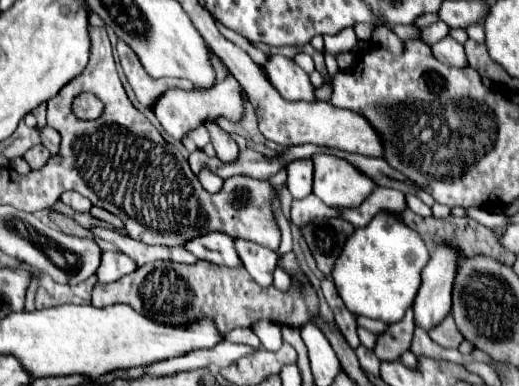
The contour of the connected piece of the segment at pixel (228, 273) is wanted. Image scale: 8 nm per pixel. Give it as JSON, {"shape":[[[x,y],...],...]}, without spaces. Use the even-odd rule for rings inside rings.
{"shape":[[[153,261],[119,281],[113,281],[109,285],[97,283],[93,287],[95,307],[107,307],[115,303],[127,303],[137,313],[145,313],[155,321],[173,325],[191,323],[207,315],[215,319],[221,335],[235,327],[251,327],[257,319],[263,317],[277,325],[303,327],[311,319],[311,315],[319,311],[319,299],[309,281],[303,289],[291,287],[287,293],[281,293],[275,287],[259,287],[245,269],[217,267],[207,261],[197,261],[195,265]]]}

